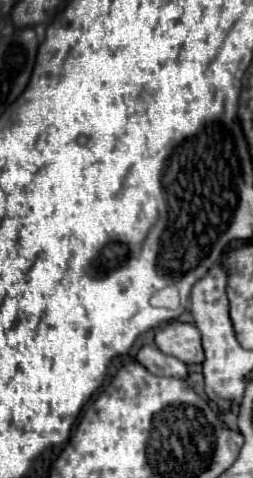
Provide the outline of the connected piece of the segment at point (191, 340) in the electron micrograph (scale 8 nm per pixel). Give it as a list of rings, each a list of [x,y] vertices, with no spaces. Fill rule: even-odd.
[[[172,321],[156,331],[154,341],[162,353],[172,355],[182,363],[202,363],[204,359],[200,331],[190,323]]]

